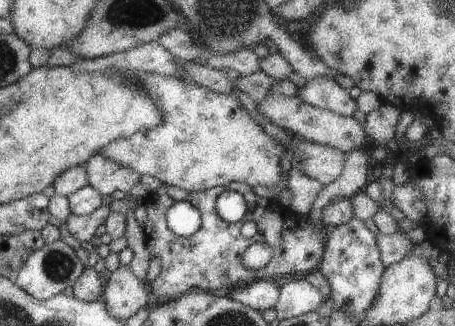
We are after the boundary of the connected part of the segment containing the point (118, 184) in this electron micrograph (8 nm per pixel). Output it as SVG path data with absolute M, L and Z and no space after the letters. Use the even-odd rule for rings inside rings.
M97 152L86 165L89 185L96 188L101 195L112 194L116 190L128 192L134 184L140 182L140 174L112 162L110 158Z

